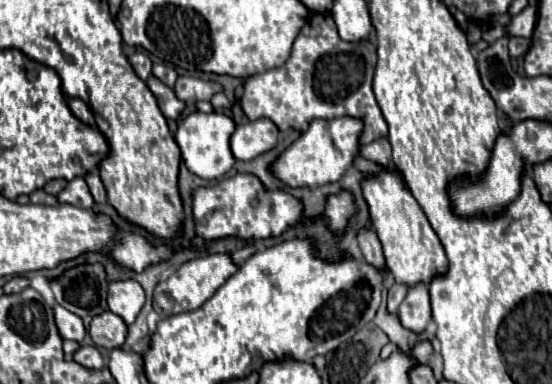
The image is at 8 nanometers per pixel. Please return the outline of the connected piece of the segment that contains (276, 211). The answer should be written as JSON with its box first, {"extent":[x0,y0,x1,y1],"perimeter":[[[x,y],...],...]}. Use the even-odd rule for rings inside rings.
{"extent":[193,175,303,247],"perimeter":[[[235,175],[223,179],[215,187],[201,187],[193,193],[193,215],[197,237],[193,239],[195,247],[203,247],[207,241],[221,239],[227,235],[237,235],[241,239],[265,239],[271,235],[281,235],[287,227],[299,221],[303,211],[301,201],[293,199],[285,191],[265,191],[261,181],[255,175]]]}

